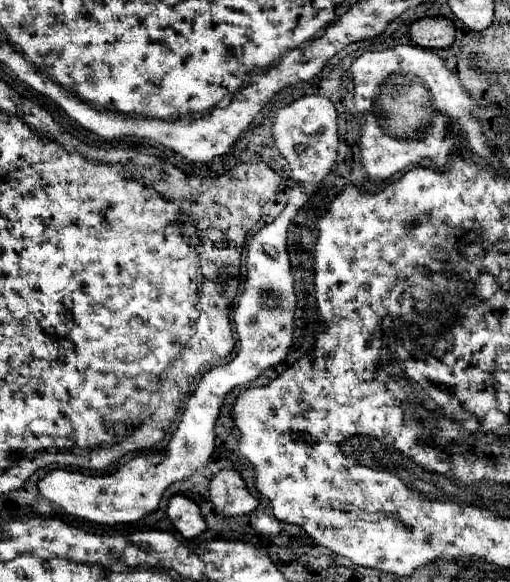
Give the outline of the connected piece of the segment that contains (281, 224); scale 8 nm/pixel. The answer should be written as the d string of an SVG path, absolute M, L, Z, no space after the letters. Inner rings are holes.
M289 201L273 223L265 225L249 239L245 287L233 309L239 351L229 363L217 365L201 375L165 451L157 455L137 455L111 475L83 475L77 471L55 469L37 483L43 497L79 519L101 525L133 523L159 507L159 499L171 483L187 479L191 473L205 466L215 451L215 421L219 417L225 393L257 379L267 367L281 363L293 343L297 297L287 253L287 231L299 207L299 201Z

